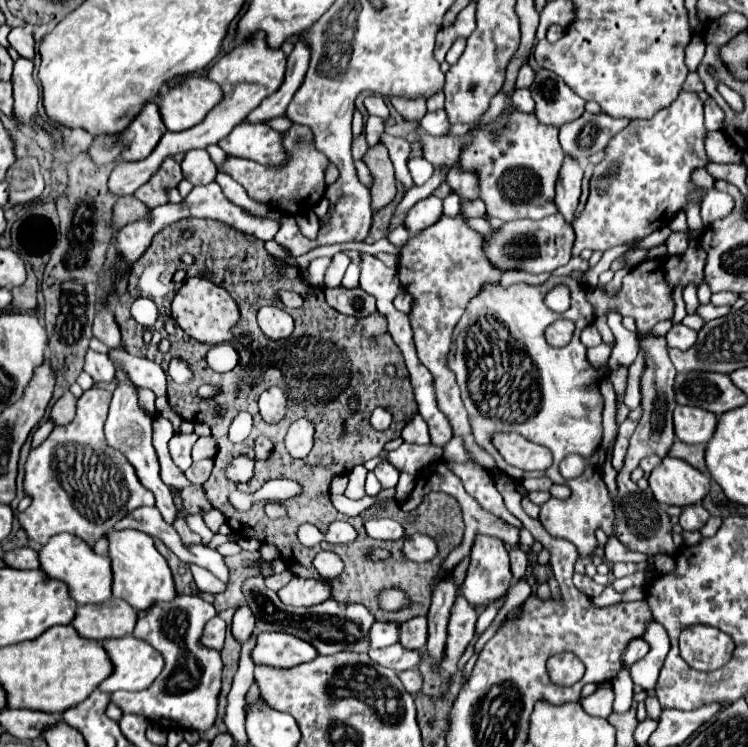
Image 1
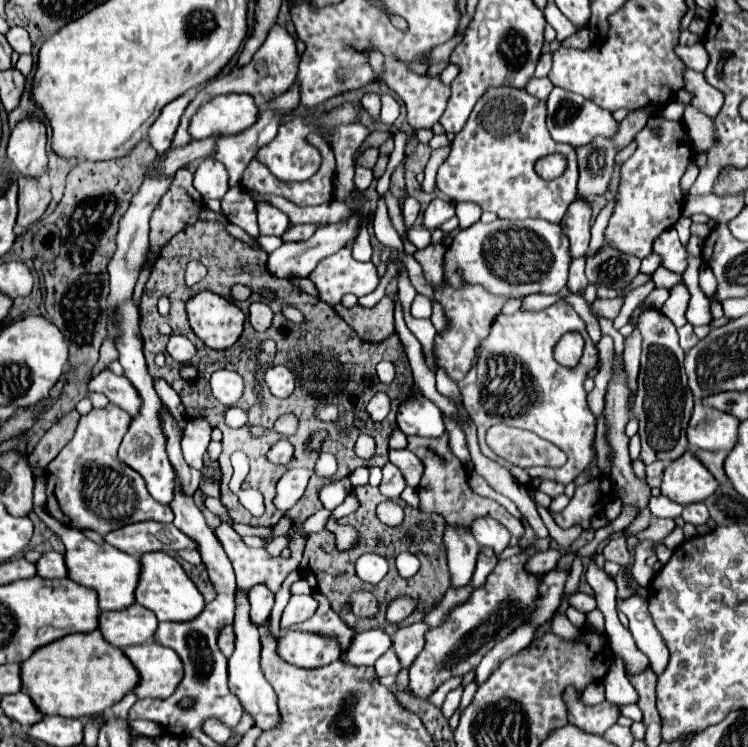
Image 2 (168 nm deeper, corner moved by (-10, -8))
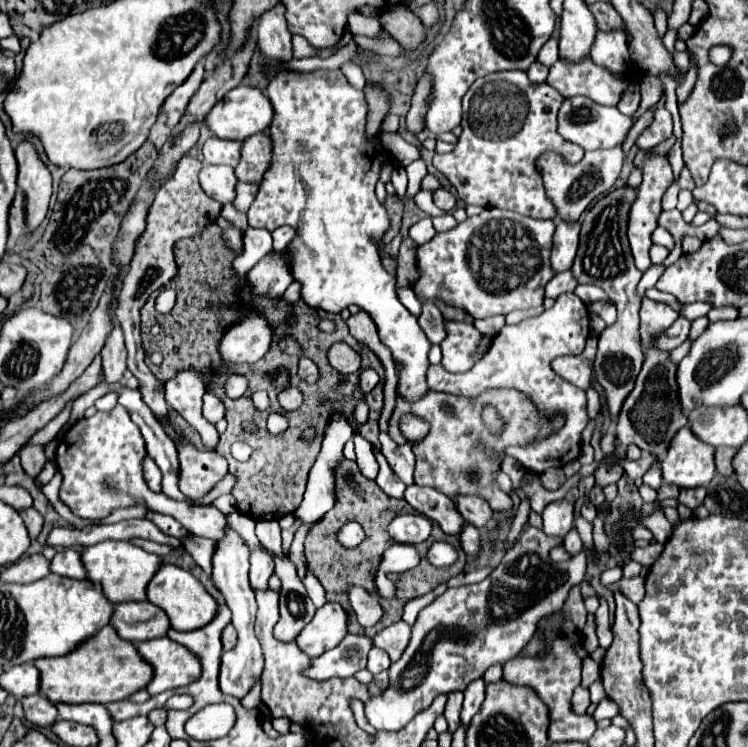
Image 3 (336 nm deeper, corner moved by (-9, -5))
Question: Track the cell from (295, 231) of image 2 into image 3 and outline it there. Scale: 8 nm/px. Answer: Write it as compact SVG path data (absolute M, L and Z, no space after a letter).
M278 227L274 233L274 251L282 251L296 235L296 231L292 227Z

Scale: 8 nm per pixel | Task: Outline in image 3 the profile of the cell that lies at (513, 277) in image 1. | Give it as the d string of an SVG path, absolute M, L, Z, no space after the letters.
M502 315L489 317L481 320L474 320L473 325L483 334L495 336L505 325L505 318Z

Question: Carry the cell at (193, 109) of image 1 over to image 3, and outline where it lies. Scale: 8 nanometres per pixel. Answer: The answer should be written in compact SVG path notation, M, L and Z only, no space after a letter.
M238 85L230 93L226 93L226 97L222 101L218 101L218 105L214 105L214 109L206 115L204 125L220 139L244 141L246 137L250 137L254 133L266 131L270 127L272 119L274 119L274 109L270 105L270 99L258 87Z

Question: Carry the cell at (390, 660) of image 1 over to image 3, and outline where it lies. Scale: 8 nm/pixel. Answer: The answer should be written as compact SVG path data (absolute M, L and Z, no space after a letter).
M372 647L370 653L368 653L368 665L366 665L366 669L368 669L372 675L376 675L376 673L388 669L388 667L390 667L390 657L388 657L388 653L386 653L384 649Z

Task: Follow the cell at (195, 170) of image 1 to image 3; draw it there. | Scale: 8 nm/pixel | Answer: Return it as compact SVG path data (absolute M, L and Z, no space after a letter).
M206 165L200 173L200 185L208 197L214 197L216 201L232 203L234 201L234 189L236 189L236 175L234 169L226 165Z

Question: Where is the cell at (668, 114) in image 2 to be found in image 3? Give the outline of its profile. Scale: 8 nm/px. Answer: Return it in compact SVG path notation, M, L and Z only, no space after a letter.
M648 110L644 113L639 120L632 126L630 129L624 143L622 144L622 149L625 155L628 154L630 148L635 144L636 138L640 135L640 133L646 129L646 127L650 126L654 117L653 110Z

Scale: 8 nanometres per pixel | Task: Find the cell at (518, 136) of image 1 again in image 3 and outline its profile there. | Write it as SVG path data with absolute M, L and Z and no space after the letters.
M518 69L496 71L476 79L462 97L462 135L450 153L436 153L434 167L456 187L458 197L468 205L498 207L534 219L552 219L554 205L544 193L536 161L542 153L554 151L576 165L584 149L558 135L558 109L564 97L548 83L532 85Z

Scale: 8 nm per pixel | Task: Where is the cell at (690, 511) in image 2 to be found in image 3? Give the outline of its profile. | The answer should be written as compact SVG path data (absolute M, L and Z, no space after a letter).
M702 487L702 489L680 489L678 501L688 505L690 509L696 509L704 501L704 497L706 497L706 487Z

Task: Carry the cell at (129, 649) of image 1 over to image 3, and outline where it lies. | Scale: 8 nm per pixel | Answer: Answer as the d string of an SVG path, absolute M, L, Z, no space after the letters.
M168 637L142 641L138 643L138 651L154 667L154 677L146 687L150 695L186 687L202 675L200 659Z

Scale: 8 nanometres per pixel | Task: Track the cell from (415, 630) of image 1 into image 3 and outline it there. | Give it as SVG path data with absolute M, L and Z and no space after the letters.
M398 621L386 627L382 633L378 633L372 641L376 647L382 647L392 661L398 661L410 641L410 625L406 625L404 621Z

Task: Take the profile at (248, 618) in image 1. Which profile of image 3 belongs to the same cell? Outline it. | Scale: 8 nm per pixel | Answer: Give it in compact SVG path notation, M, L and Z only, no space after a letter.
M264 547L254 549L250 553L250 585L266 589L272 573L274 573L274 559L270 557L270 553Z

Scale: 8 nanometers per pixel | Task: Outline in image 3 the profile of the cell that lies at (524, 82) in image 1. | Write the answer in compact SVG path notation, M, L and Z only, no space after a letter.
M548 39L546 43L544 43L544 47L540 49L540 53L538 53L538 61L540 63L544 63L544 65L554 65L554 61L558 61L558 39Z

